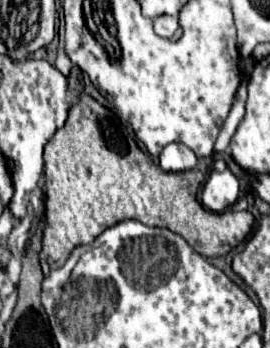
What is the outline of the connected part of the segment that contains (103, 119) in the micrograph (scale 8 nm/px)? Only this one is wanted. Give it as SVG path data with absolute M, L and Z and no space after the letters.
M87 94L81 96L79 102L75 102L71 108L69 108L69 118L65 122L65 126L61 130L57 130L57 134L53 136L53 140L49 140L49 144L45 146L45 230L43 230L43 250L41 250L41 256L49 262L51 268L59 268L61 264L65 264L65 260L71 256L71 252L81 246L81 244L91 244L105 228L109 226L115 226L117 222L123 222L123 220L139 220L143 222L145 226L153 226L153 228L169 228L171 232L179 234L181 238L185 238L189 242L191 248L197 246L197 252L201 252L203 256L207 258L213 258L213 256L223 256L227 254L229 250L233 250L251 230L253 226L253 216L249 212L235 212L235 210L227 210L227 212L209 212L201 202L199 202L199 186L203 184L203 178L205 174L201 170L187 170L187 172L163 172L135 142L135 138L127 132L127 128L121 124L119 116L113 114L111 110L107 110L103 104L99 104L97 100L89 98Z

